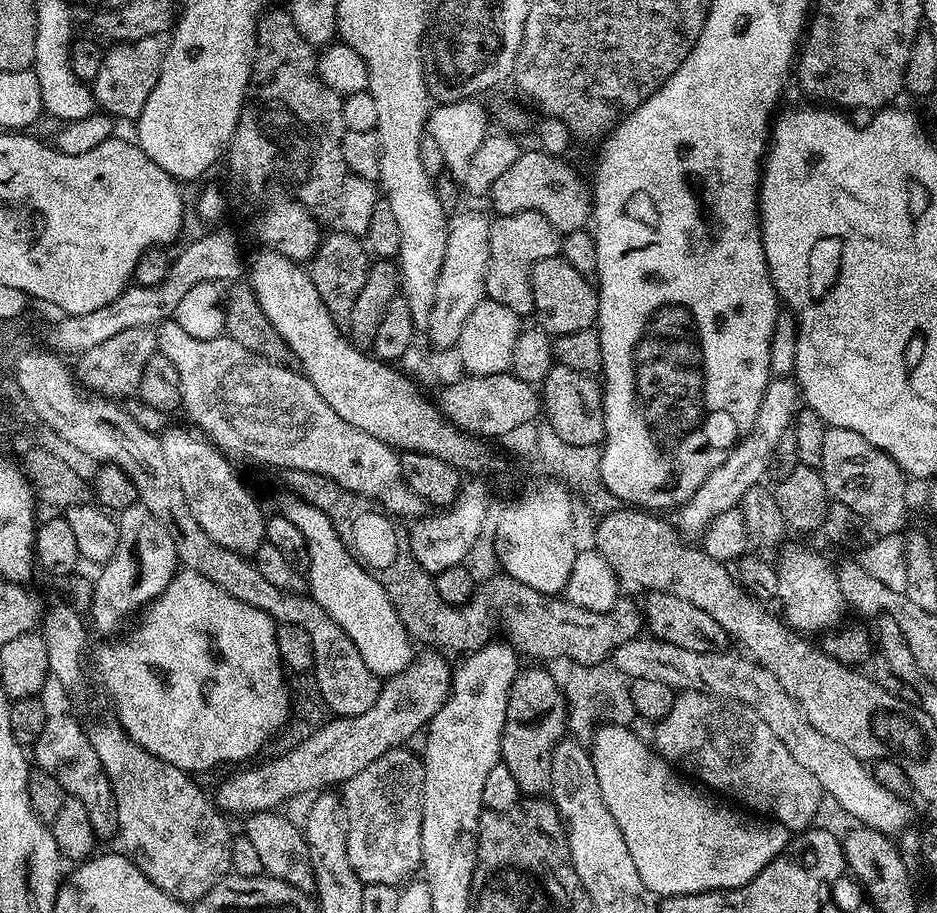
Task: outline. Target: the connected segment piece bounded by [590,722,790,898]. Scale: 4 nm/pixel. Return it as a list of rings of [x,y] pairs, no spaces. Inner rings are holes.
[[[601,723],[591,737],[590,751],[594,774],[598,774],[598,786],[602,786],[602,799],[606,801],[610,814],[614,814],[614,822],[618,822],[618,830],[622,830],[622,838],[626,838],[630,858],[634,858],[634,866],[638,866],[638,875],[657,897],[741,888],[784,851],[790,839],[790,830],[785,824],[756,814],[745,814],[728,802],[715,804],[711,791],[685,779],[659,752],[649,745],[648,749],[631,730],[631,727],[622,724]]]

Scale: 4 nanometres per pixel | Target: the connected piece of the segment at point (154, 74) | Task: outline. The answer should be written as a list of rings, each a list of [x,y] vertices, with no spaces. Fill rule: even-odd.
[[[147,36],[141,40],[131,40],[129,44],[112,44],[105,51],[102,70],[98,70],[98,78],[91,81],[90,87],[95,103],[109,116],[121,116],[129,122],[140,117],[150,98],[150,90],[154,90],[154,82],[158,82],[164,61],[165,49],[162,44],[160,48],[160,42],[157,37]]]

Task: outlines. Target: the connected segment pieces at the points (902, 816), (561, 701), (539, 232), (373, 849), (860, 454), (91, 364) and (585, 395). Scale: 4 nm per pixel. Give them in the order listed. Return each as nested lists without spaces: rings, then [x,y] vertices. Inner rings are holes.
[[[641,634],[630,642],[622,642],[610,657],[611,667],[622,674],[635,674],[648,678],[658,678],[658,682],[666,682],[673,690],[686,692],[708,692],[711,696],[720,696],[723,700],[736,700],[744,704],[778,737],[778,742],[794,754],[794,759],[810,774],[814,774],[820,783],[821,793],[828,796],[848,816],[853,816],[857,825],[873,828],[885,834],[897,834],[912,820],[912,808],[903,796],[890,794],[890,790],[878,786],[872,777],[872,769],[862,762],[846,746],[834,742],[834,738],[826,738],[822,730],[818,730],[808,721],[804,711],[782,690],[782,682],[770,674],[761,664],[747,655],[731,656],[731,651],[699,652],[698,650],[682,650],[682,646],[670,646],[670,642],[653,640]]]
[[[542,666],[521,669],[508,693],[507,718],[500,739],[501,763],[518,782],[521,793],[540,796],[549,791],[553,750],[568,732],[569,711],[557,677]]]
[[[537,212],[523,213],[522,220],[525,224],[516,224],[520,222],[505,222],[503,219],[496,218],[488,225],[488,269],[486,270],[486,282],[484,290],[487,299],[498,302],[502,306],[506,306],[510,310],[514,310],[514,314],[521,318],[531,317],[534,313],[534,294],[532,293],[532,271],[538,262],[542,262],[542,258],[550,258],[551,256],[561,255],[560,241],[561,233],[557,232],[553,224],[548,223],[542,214]]]
[[[404,746],[391,748],[342,785],[346,816],[348,812],[346,853],[356,871],[355,879],[364,884],[403,885],[409,879],[407,876],[422,864],[424,762],[408,750]]]
[[[826,427],[826,443],[822,446],[819,471],[829,497],[837,504],[849,506],[870,526],[875,535],[897,535],[908,516],[906,474],[878,446],[866,442],[858,430]]]
[[[135,328],[122,330],[122,334],[114,334],[114,338],[106,338],[94,350],[81,352],[74,364],[74,376],[81,389],[98,397],[123,401],[123,396],[135,397],[140,391],[142,370],[146,370],[146,362],[158,352],[158,336],[152,328]]]
[[[553,363],[542,381],[542,412],[562,443],[585,450],[603,445],[604,393],[601,381],[595,375],[580,373],[560,363]]]

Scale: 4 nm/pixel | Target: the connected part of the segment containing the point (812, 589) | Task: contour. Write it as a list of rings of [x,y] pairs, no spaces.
[[[800,544],[786,547],[779,549],[780,561],[776,560],[774,564],[777,574],[775,595],[780,598],[780,604],[784,607],[783,619],[789,628],[801,634],[824,634],[835,629],[841,623],[840,615],[846,612],[836,568],[828,565],[827,558],[819,556],[812,548],[803,548]]]

